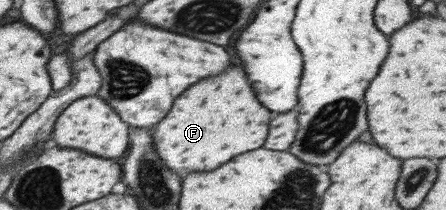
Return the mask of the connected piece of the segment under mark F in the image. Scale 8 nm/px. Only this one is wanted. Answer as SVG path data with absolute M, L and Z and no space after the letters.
M236 65L236 67L230 67L228 71L224 71L224 75L216 75L212 79L202 79L194 87L188 87L188 91L184 91L184 95L178 95L174 99L172 109L162 119L162 123L158 122L153 127L152 145L154 145L154 151L156 151L158 159L162 161L162 165L176 175L212 171L240 153L262 147L271 118L270 111L260 107L260 103L256 103L256 97L252 95L252 89L246 81L244 71L240 69L240 65Z

